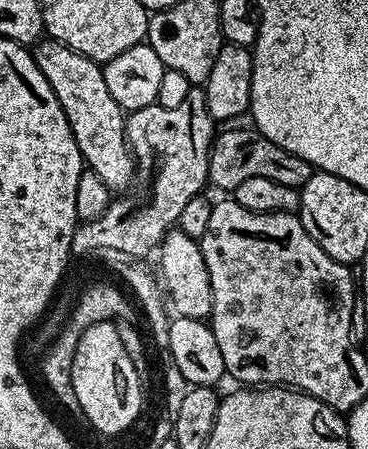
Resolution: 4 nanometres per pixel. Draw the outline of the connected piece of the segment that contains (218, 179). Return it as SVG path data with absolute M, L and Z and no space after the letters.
M235 127L232 131L220 130L216 134L215 142L211 144L207 177L212 188L220 187L227 193L233 193L237 185L249 181L249 177L269 177L269 181L301 189L311 179L312 174L313 168L309 161L297 157L297 153L281 149L281 145L269 141L269 137L254 129L246 131L243 127Z

